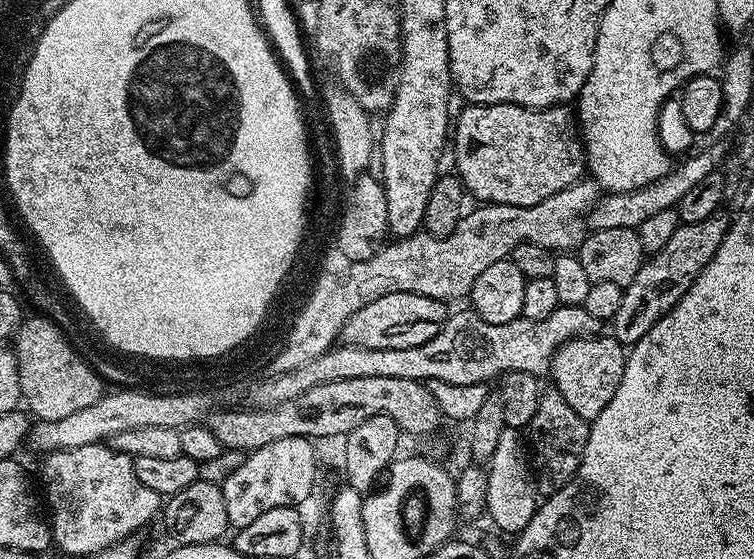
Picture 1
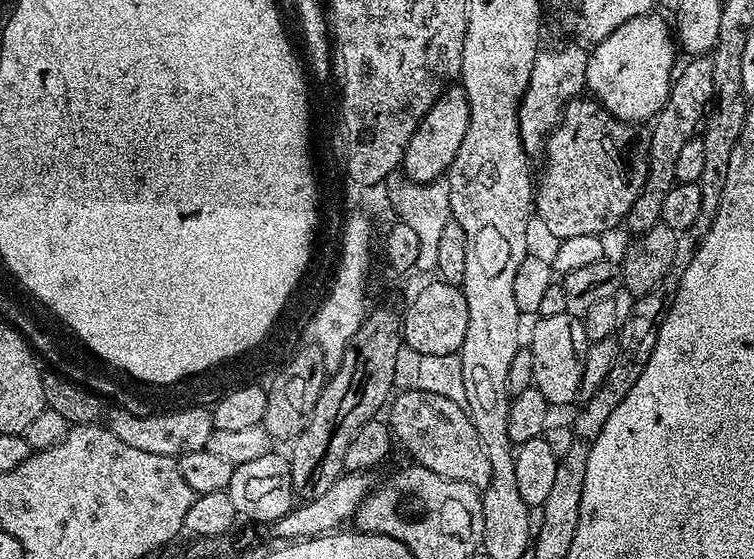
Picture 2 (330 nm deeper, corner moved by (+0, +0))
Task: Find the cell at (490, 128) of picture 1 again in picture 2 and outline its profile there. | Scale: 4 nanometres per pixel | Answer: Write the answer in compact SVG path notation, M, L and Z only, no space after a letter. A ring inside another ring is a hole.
M595 98L584 99L571 100L560 115L560 123L548 135L542 153L544 173L541 176L539 173L538 183L534 188L535 215L538 220L540 216L545 230L556 242L581 234L603 237L604 232L610 231L611 228L619 229L630 206L634 206L634 198L638 198L646 182L649 129L611 116Z

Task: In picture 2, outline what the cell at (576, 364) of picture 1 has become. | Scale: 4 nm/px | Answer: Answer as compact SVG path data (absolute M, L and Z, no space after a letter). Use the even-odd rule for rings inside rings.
M564 312L553 317L539 317L536 322L530 343L533 356L532 383L547 398L549 405L568 404L572 399L575 401L580 394L582 368L590 343L583 319Z

